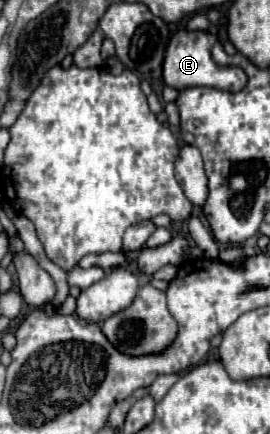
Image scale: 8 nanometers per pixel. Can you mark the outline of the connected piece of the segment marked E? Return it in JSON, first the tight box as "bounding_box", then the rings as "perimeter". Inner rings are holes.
{"bounding_box":[164,30,248,92],"perimeter":[[[178,30],[166,50],[164,82],[176,90],[184,90],[186,86],[208,86],[208,88],[218,88],[218,90],[226,90],[226,92],[240,92],[246,86],[248,78],[240,68],[234,68],[234,66],[220,68],[214,64],[212,56],[210,56],[210,44],[214,40],[216,38],[210,36],[208,32]]]}

